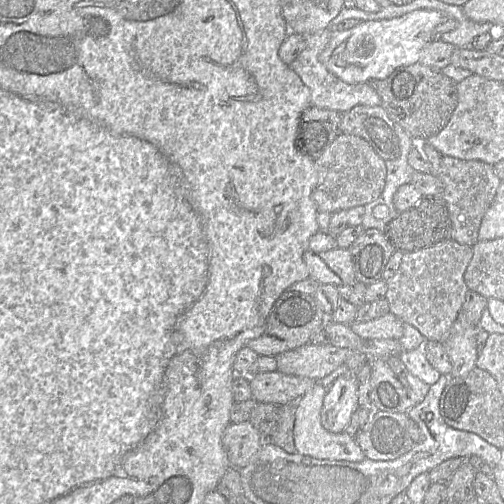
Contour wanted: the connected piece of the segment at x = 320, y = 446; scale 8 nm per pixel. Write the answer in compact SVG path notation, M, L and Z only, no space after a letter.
M316 381L301 398L297 400L294 423L294 444L297 452L319 459L344 460L360 462L366 458L356 440L345 431L332 433L321 424L321 409L327 388L320 381Z

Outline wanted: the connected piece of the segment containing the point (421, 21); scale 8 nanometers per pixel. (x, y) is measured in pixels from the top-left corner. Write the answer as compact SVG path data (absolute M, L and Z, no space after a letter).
M420 9L392 19L362 21L348 30L334 29L319 60L332 74L349 84L385 79L398 67L419 61L422 49L432 40L433 29L443 18L436 10Z

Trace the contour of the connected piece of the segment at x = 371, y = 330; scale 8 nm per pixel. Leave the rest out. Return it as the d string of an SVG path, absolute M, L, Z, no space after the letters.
M390 311L380 318L367 322L354 321L350 327L364 340L399 340L403 335L403 322Z

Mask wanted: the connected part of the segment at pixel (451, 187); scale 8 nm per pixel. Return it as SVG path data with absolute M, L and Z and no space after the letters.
M427 141L418 142L431 164L431 174L437 177L443 184L441 196L447 203L448 212L452 221L452 239L461 245L472 247L478 240L478 233L482 219L493 202L501 179L497 177L493 166L479 160L462 160L442 154Z

